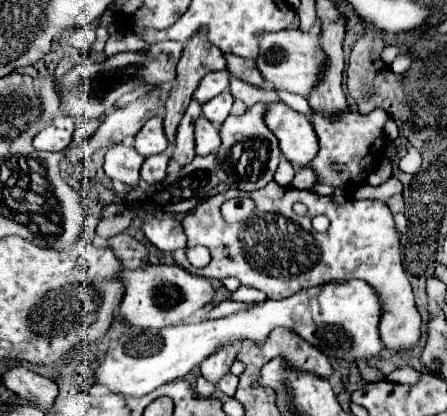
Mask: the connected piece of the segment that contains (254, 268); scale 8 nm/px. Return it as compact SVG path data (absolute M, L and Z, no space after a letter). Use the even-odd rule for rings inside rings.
M276 182L266 184L262 190L256 192L240 192L240 190L228 190L228 192L220 192L216 196L206 198L202 204L198 204L192 212L188 212L182 220L184 232L188 236L188 248L192 248L194 244L202 244L210 250L212 260L206 268L194 268L190 266L190 262L186 260L184 250L176 250L174 262L182 268L186 268L190 274L196 276L204 276L204 278L226 278L226 276L234 276L238 278L244 286L252 286L262 290L268 298L280 300L280 298L288 298L292 294L296 294L298 290L304 288L312 288L318 284L328 284L328 282L342 282L342 280L364 280L368 282L374 292L380 296L382 302L382 318L380 318L380 338L382 342L390 348L390 350L400 350L400 348L412 348L418 340L420 340L420 312L414 304L414 296L412 296L412 288L410 282L404 274L404 266L400 260L400 236L396 232L392 214L388 212L388 206L380 200L348 200L348 204L344 206L336 206L330 202L328 196L318 196L312 194L308 190L296 190L290 186L280 186ZM230 198L252 198L256 208L254 208L254 216L246 222L226 222L222 218L220 206L230 200ZM296 202L302 202L308 206L308 212L304 216L296 214L292 210L292 206ZM324 214L330 220L330 228L328 232L320 234L312 228L312 218Z

